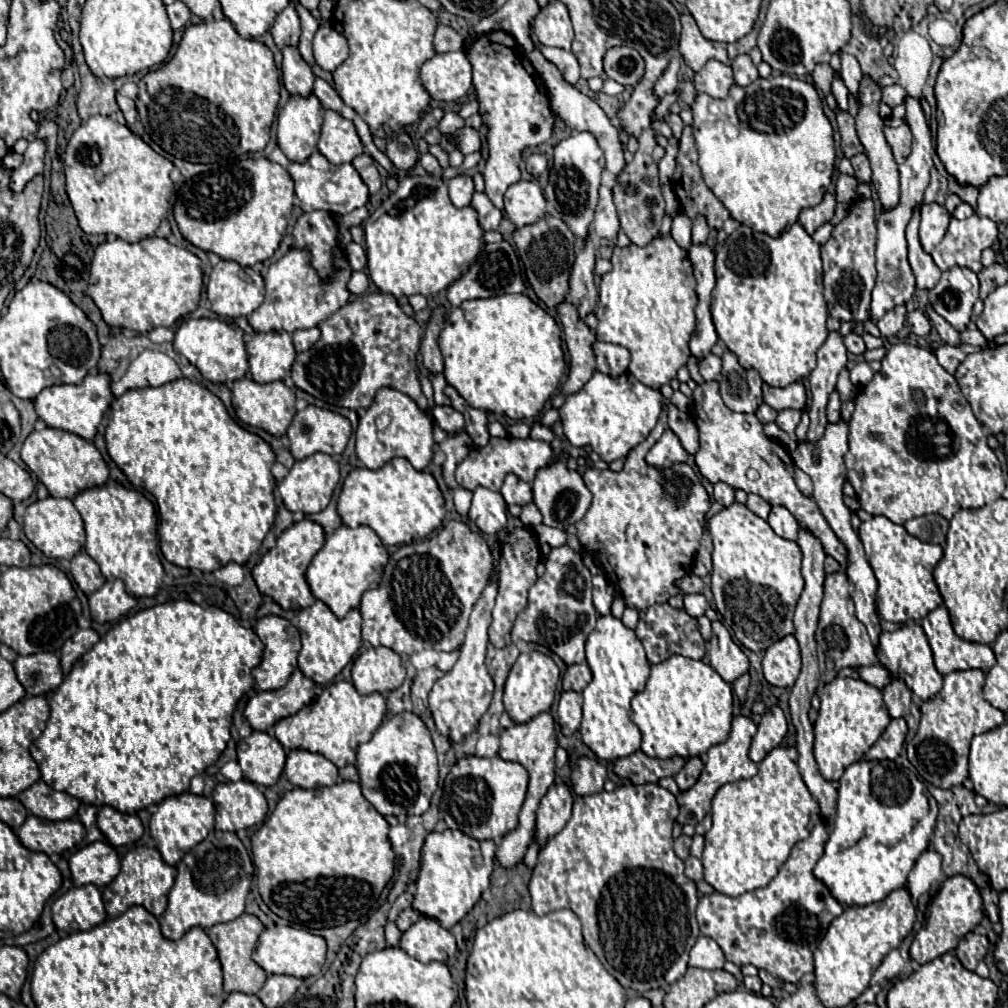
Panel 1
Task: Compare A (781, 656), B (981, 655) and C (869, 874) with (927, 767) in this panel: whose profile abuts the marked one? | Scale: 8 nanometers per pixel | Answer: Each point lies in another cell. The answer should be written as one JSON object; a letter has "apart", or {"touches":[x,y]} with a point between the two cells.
{"A":"apart","B":{"touches":[965,669]},"C":{"touches":[920,778]}}

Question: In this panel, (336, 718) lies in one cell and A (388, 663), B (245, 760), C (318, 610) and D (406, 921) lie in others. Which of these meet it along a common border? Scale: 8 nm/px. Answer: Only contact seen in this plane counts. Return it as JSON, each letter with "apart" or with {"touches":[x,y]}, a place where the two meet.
{"A":{"touches":[365,694]},"B":{"touches":[279,741]},"C":{"touches":[328,683]},"D":"apart"}

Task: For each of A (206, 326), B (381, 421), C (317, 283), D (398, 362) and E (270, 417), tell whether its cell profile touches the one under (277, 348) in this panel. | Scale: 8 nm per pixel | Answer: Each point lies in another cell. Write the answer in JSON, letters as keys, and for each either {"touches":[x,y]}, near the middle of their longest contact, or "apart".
{"A":{"touches":[247,356]},"B":"apart","C":{"touches":[274,331]},"D":{"touches":[292,363]},"E":{"touches":[264,383]}}

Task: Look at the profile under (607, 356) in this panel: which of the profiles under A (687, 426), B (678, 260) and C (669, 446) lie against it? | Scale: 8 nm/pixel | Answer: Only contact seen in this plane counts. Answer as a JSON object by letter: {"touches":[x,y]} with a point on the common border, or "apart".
{"A":"apart","B":{"touches":[619,345]},"C":"apart"}

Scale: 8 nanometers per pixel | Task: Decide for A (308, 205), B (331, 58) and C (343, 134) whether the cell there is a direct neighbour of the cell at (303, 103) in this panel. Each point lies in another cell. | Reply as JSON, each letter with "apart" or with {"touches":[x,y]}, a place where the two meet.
{"A":{"touches":[302,161]},"B":"apart","C":{"touches":[320,129]}}

